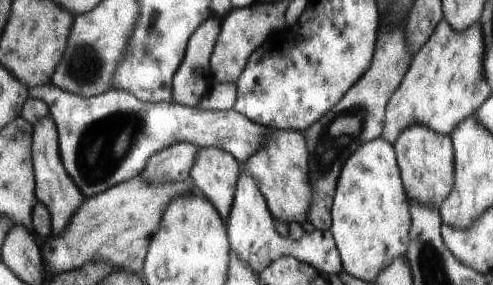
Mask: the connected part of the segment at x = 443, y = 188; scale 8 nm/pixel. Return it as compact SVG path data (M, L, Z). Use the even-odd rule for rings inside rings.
M416 124L405 129L393 146L409 200L427 207L443 205L455 188L455 150L450 136Z

